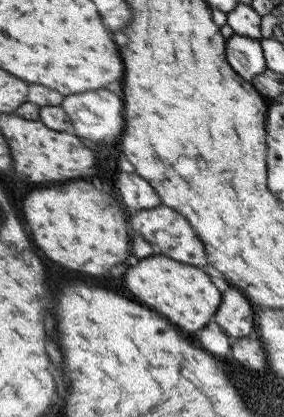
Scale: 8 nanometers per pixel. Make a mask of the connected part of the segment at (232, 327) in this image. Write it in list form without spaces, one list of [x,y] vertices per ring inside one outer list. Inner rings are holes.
[[[225,289],[221,293],[221,303],[213,315],[213,321],[228,337],[243,337],[253,331],[253,311],[237,289]]]

